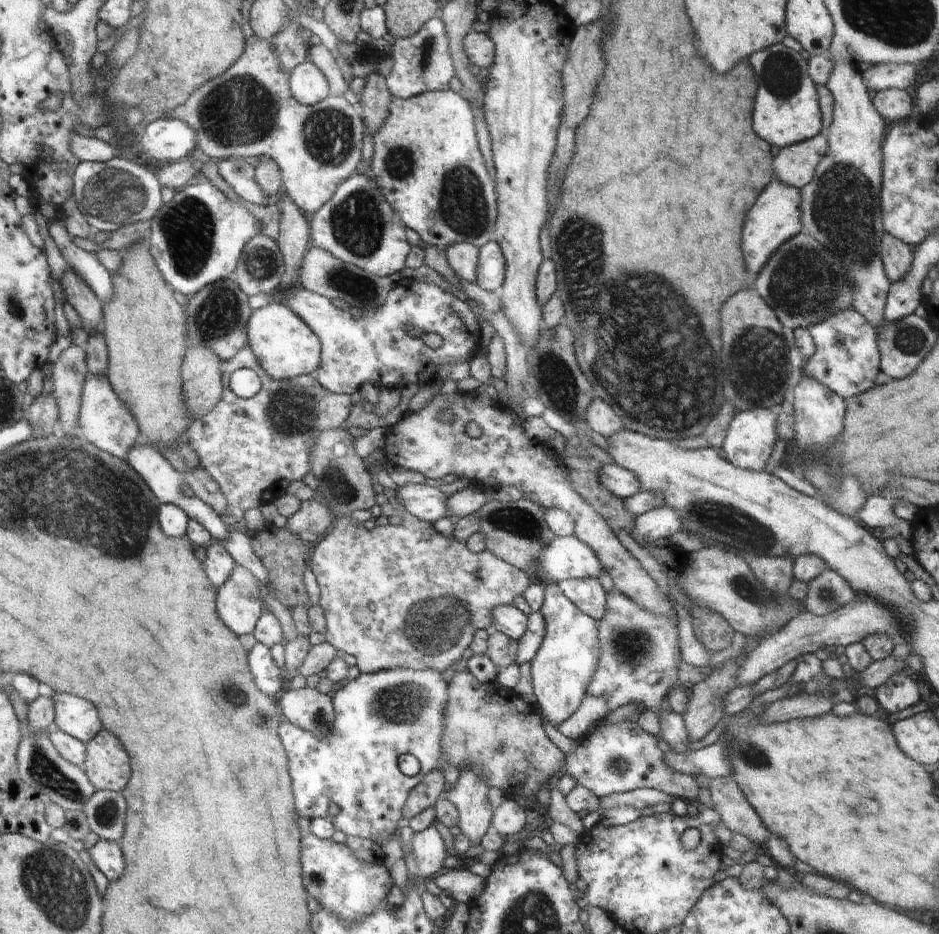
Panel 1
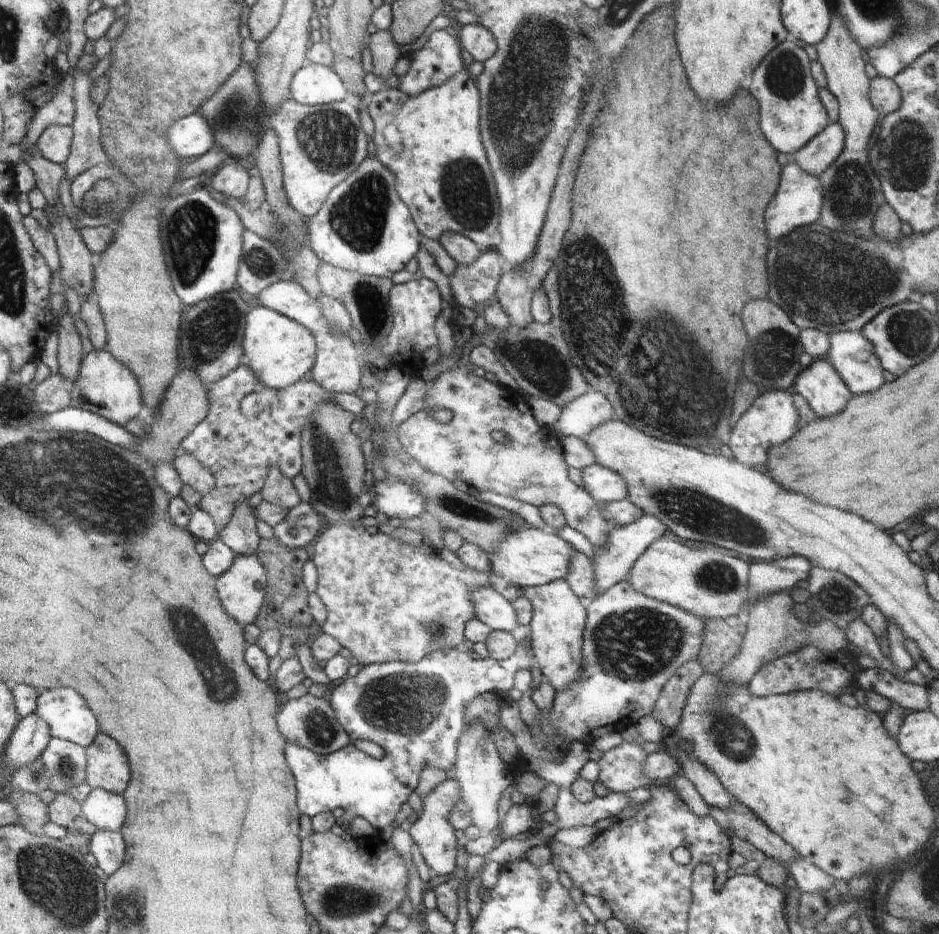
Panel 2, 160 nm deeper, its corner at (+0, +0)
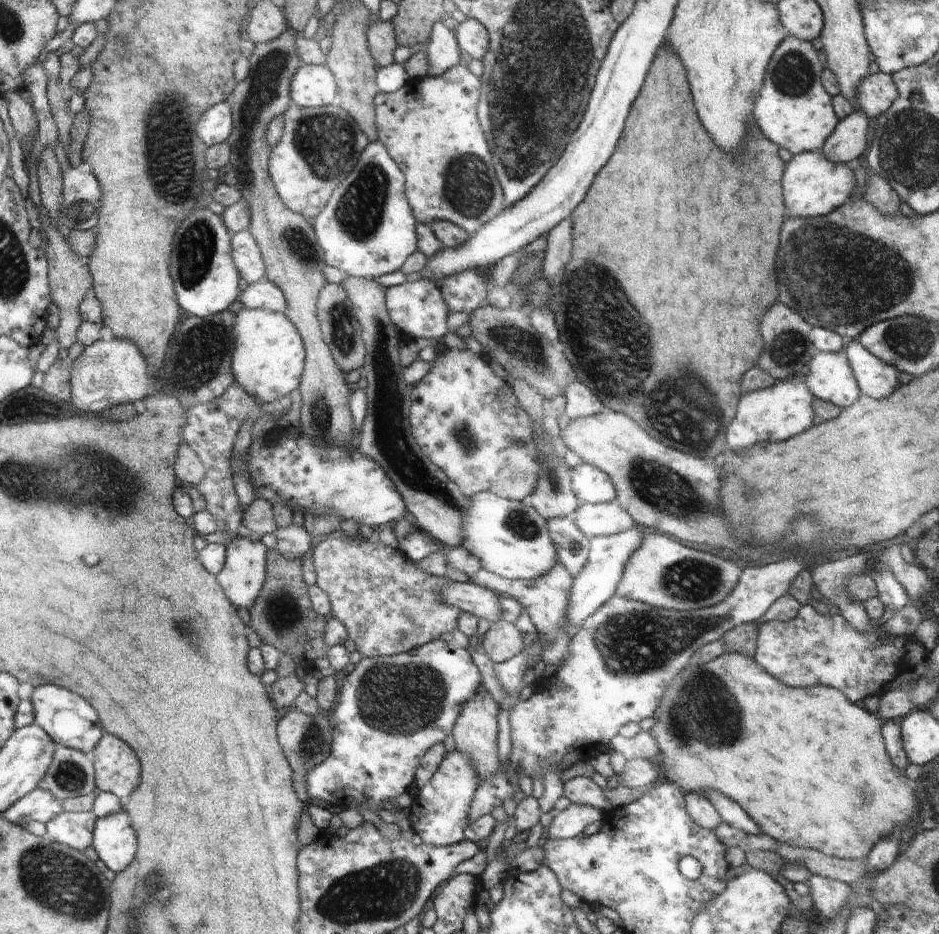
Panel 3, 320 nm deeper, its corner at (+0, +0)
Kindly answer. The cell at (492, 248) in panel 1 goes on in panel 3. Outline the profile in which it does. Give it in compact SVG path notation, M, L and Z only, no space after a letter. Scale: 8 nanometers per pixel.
M468 269L448 277L444 285L439 284L438 287L442 290L450 312L465 312L469 315L485 303L489 282L487 271Z

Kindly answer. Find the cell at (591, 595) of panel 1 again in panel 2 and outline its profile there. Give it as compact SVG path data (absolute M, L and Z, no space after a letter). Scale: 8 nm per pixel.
M577 549L573 550L571 558L571 568L567 570L565 579L582 600L594 598L596 594L591 560Z

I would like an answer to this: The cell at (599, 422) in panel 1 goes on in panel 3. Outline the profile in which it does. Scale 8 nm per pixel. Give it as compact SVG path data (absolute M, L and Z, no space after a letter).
M572 382L563 392L565 403L563 412L568 418L585 417L600 412L604 406L582 382Z

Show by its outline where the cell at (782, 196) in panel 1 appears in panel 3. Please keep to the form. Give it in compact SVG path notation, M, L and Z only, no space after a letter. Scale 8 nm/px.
M820 150L804 151L792 156L781 178L786 217L822 218L842 206L853 194L857 182L850 165L833 163Z

